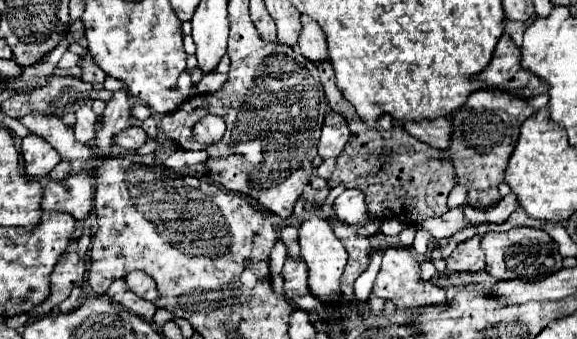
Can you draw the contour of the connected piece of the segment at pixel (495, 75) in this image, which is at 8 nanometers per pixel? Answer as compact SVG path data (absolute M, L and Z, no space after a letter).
M503 34L495 46L489 66L483 72L475 74L473 78L483 82L487 88L511 92L513 96L521 96L521 98L545 94L547 84L541 78L535 78L531 72L525 72L523 68L519 68L519 58L521 58L519 48L513 44L509 36Z

